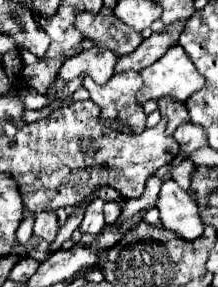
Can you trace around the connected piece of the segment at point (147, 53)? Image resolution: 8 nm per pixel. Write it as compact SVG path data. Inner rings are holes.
M173 24L173 28L165 28L163 34L151 34L147 40L143 40L143 44L137 50L133 50L131 54L119 56L119 60L115 64L115 74L127 72L127 70L141 72L143 68L151 66L171 46L177 44L181 30L183 30L183 24Z

